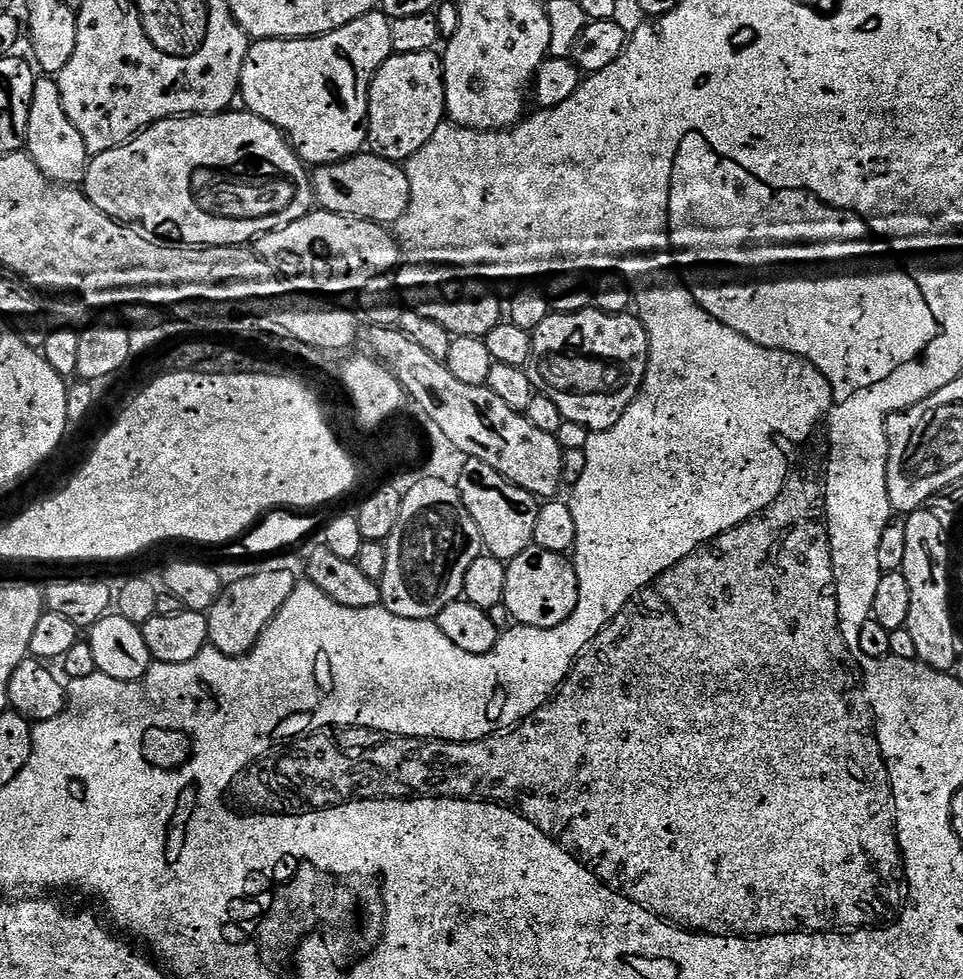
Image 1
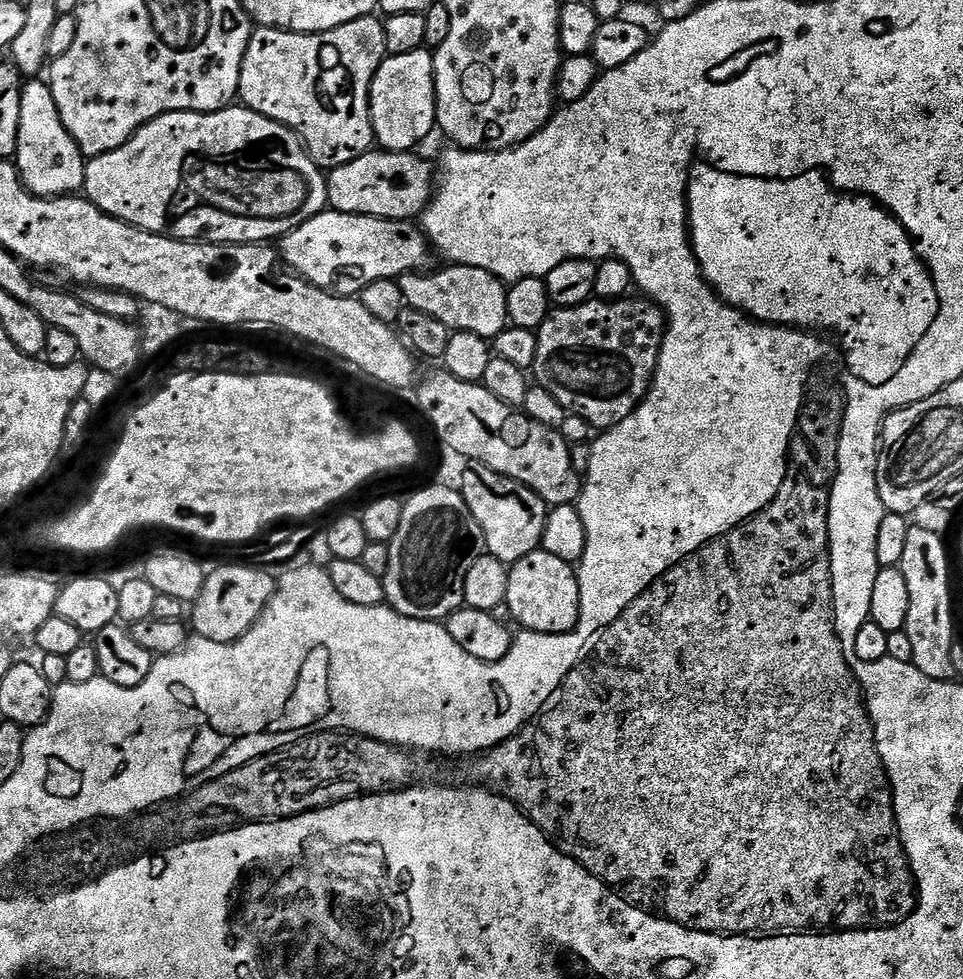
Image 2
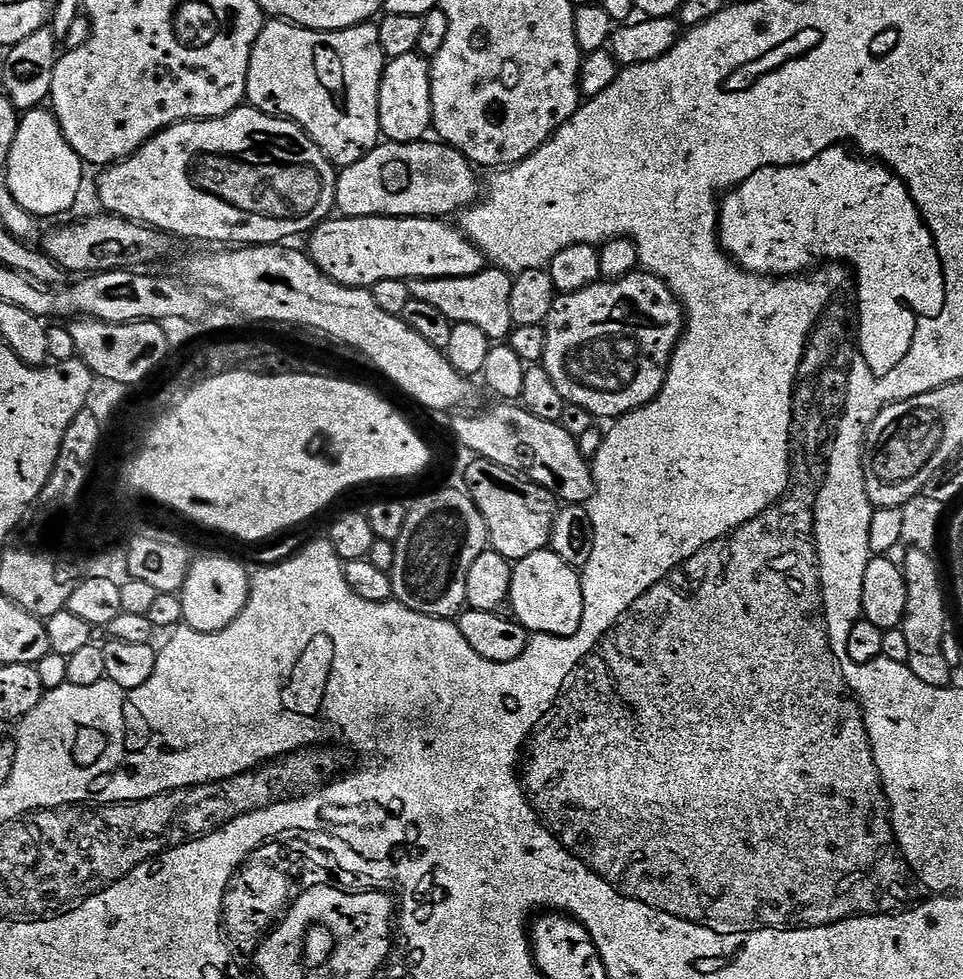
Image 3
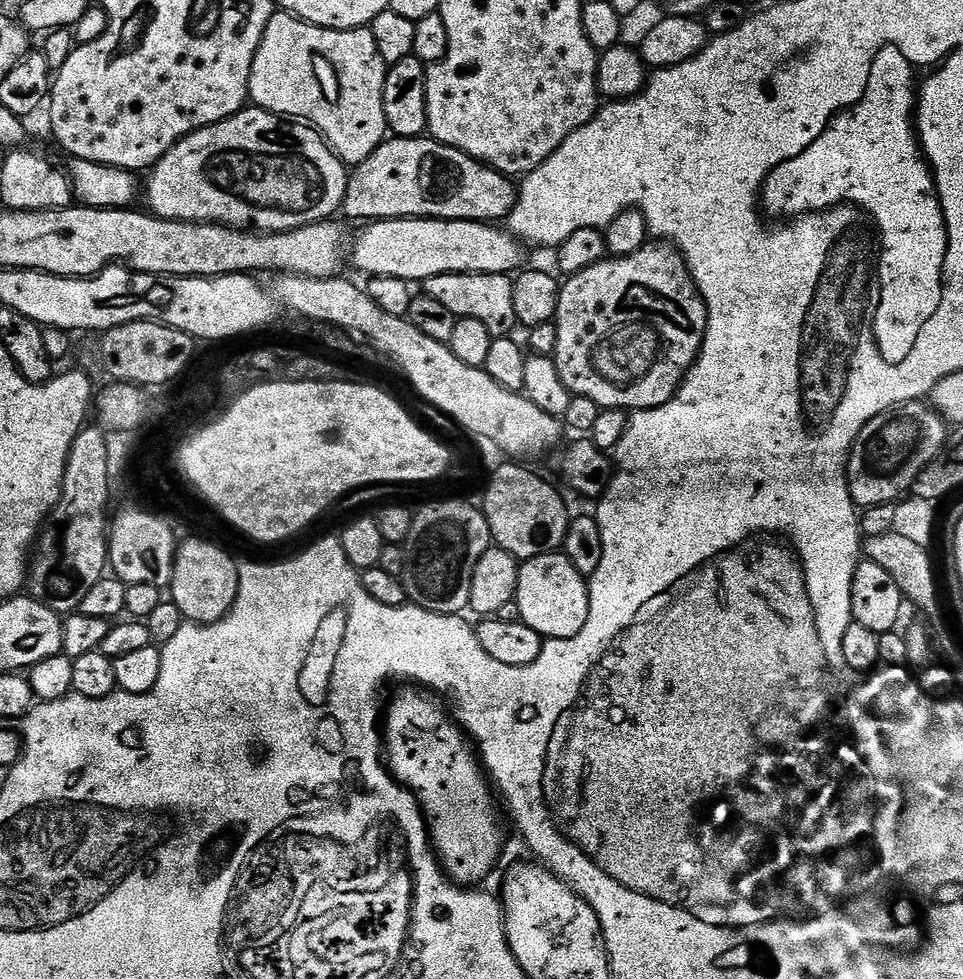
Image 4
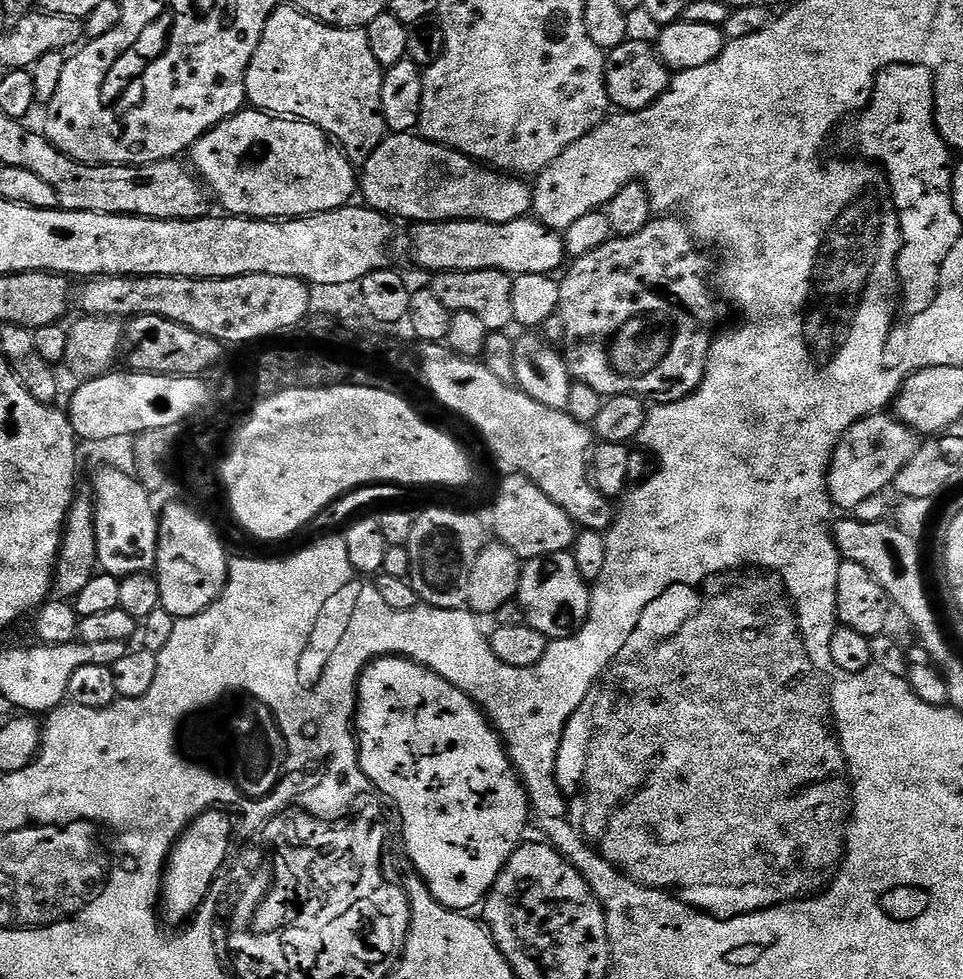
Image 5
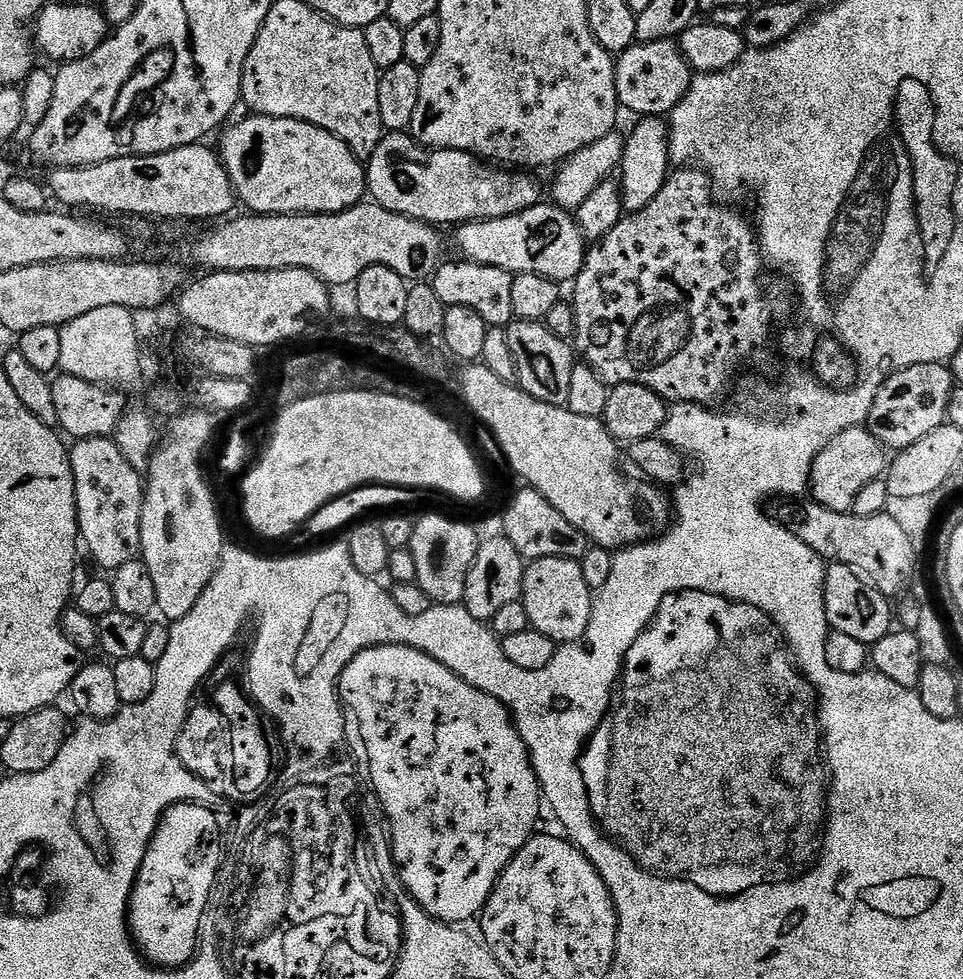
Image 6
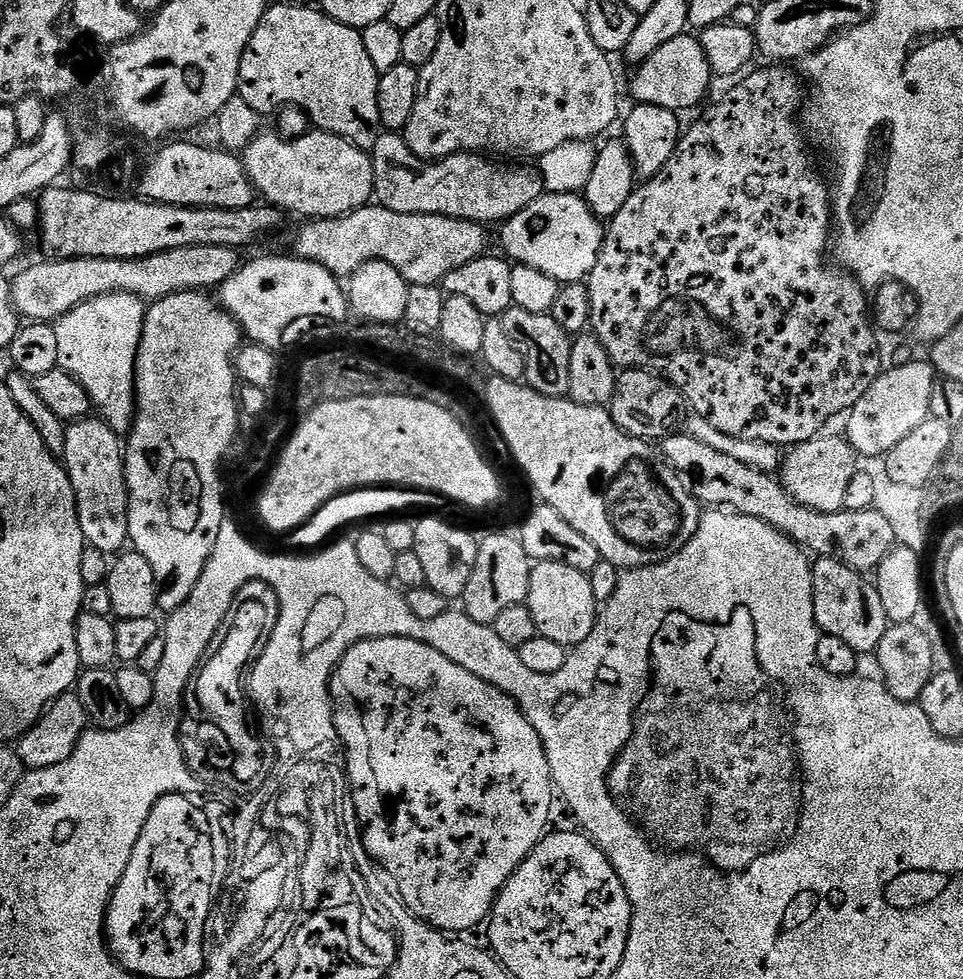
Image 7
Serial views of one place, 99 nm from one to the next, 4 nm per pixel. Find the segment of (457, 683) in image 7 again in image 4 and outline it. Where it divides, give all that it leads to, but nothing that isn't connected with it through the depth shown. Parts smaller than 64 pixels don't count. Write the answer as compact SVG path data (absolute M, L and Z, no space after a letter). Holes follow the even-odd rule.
M405 690L402 698L394 705L392 724L388 724L388 740L392 740L392 768L400 772L399 783L414 793L420 803L439 867L450 868L452 875L460 880L472 880L475 885L484 882L504 848L504 828L500 825L501 809L498 807L494 789L469 737L455 719L450 718L449 713L447 716L438 705L431 704L426 697L419 696L412 690Z

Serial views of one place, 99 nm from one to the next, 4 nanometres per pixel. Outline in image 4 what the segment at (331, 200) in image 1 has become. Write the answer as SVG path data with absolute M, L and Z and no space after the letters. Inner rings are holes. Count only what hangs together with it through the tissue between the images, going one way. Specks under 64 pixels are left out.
M388 138L383 144L378 146L378 150L374 150L374 154L370 154L370 158L366 158L366 162L355 165L351 169L348 177L348 185L346 186L346 194L342 205L343 215L348 215L352 220L360 220L359 222L375 222L378 220L403 220L405 218L431 218L433 220L479 220L481 222L504 222L512 211L518 208L518 188L516 188L511 179L505 176L503 172L495 172L494 169L488 167L487 164L479 164L474 158L470 158L462 150L451 148L445 144L440 144L437 140L431 138Z

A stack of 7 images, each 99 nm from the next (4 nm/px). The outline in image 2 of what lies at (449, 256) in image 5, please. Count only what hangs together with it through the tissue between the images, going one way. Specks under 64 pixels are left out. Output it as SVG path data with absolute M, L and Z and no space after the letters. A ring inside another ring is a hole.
M326 210L321 216L315 216L309 224L303 224L295 232L283 237L279 241L278 252L283 267L292 273L295 280L312 284L335 296L360 298L366 290L370 290L370 286L374 286L374 282L382 282L382 278L401 279L408 269L421 263L420 246L421 237L407 223Z

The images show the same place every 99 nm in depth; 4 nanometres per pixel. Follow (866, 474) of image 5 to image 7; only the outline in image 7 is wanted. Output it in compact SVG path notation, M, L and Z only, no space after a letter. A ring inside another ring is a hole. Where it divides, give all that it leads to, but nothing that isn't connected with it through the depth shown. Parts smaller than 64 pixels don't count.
M828 435L815 436L810 442L795 445L789 456L787 453L782 462L782 483L784 489L802 506L819 512L839 512L846 502L850 478L854 478L858 470L858 457L843 435Z

